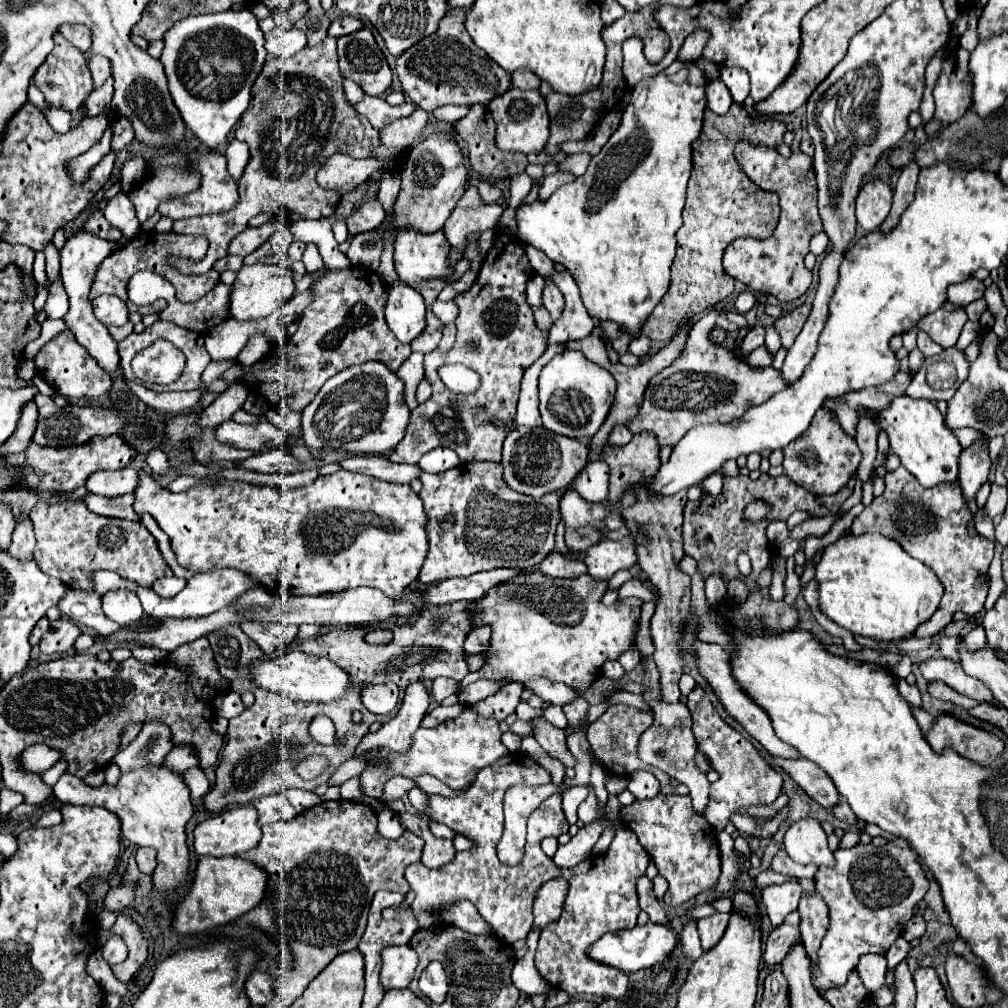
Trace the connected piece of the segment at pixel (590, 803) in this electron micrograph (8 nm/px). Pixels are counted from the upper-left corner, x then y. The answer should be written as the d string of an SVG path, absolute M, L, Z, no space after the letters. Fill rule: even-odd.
M590 791L590 795L588 795L588 797L580 803L580 807L578 807L578 819L580 819L582 823L590 823L590 821L594 821L594 819L598 817L600 811L604 811L604 807L598 805L596 795Z

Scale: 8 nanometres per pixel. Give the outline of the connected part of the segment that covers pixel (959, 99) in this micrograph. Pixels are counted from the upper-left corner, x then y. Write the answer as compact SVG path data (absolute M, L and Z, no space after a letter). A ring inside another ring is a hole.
M960 47L944 59L942 75L934 87L936 119L940 119L942 123L960 119L970 103L968 57L968 51Z

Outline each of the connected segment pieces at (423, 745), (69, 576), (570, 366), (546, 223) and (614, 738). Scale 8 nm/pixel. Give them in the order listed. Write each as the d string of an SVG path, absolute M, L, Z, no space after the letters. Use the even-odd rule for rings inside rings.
M464 707L464 711L456 719L448 719L432 729L420 727L414 733L414 745L406 755L394 753L392 749L382 749L378 759L370 761L368 767L362 771L362 775L360 775L362 789L368 797L380 799L382 787L390 777L404 775L404 777L412 779L416 775L430 773L436 779L440 779L442 783L446 783L450 789L464 791L474 783L474 779L482 767L492 765L494 761L498 761L500 757L504 757L508 753L508 749L500 741L500 735L502 733L500 733L496 721L480 717L470 707Z
M58 495L56 503L38 501L30 513L30 521L36 535L34 559L40 571L60 579L70 589L94 591L92 577L96 571L114 571L142 587L152 587L156 579L174 575L146 527L126 519L96 515L88 511L82 499L64 499Z
M564 349L560 355L554 355L550 363L544 365L538 379L538 399L540 415L546 429L574 439L592 437L604 423L610 405L616 393L616 379L608 369L588 361L584 353Z
M674 61L668 69L656 73L656 75L644 77L632 91L632 97L630 97L628 107L624 109L620 127L608 139L608 143L602 147L602 151L592 157L588 171L582 177L578 177L574 183L562 185L560 189L556 189L546 201L534 201L530 205L520 203L516 207L516 223L518 223L520 241L544 251L554 263L562 263L568 271L572 271L572 275L574 275L574 279L580 287L582 303L586 305L586 309L590 311L592 317L596 317L598 321L612 319L612 321L620 323L624 327L624 331L632 333L634 337L638 337L640 327L644 325L644 321L648 319L648 315L658 305L660 297L666 293L666 289L670 285L670 265L672 265L674 251L676 251L676 237L674 235L682 225L682 207L684 207L684 201L686 201L686 183L688 183L690 173L692 173L692 143L700 137L700 131L702 131L702 117L704 117L704 111L706 111L706 87L708 87L706 73L698 67L696 61L688 61L688 63Z
M612 705L588 727L586 737L590 741L594 757L600 763L604 763L606 767L612 767L612 763L616 763L616 765L624 767L626 773L632 773L632 771L638 771L638 769L648 769L650 773L654 773L658 777L658 781L662 785L670 785L670 777L664 771L650 767L650 765L644 765L644 761L640 761L640 757L636 753L636 745L638 745L640 736L651 724L652 716L648 715L646 711L640 711L640 709L628 707L628 705ZM638 727L640 727L640 731L638 731Z

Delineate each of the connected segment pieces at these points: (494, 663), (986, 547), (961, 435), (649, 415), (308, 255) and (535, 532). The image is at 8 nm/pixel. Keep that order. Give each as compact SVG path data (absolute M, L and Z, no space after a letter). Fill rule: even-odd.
M522 573L514 577L512 581L490 589L486 597L476 601L476 621L478 625L490 625L492 627L492 649L496 649L496 655L492 661L484 663L484 667L474 675L476 679L512 679L512 681L534 681L540 677L562 681L578 691L588 689L588 681L596 679L602 665L606 661L618 659L624 651L634 647L636 641L636 629L638 619L642 613L642 599L628 597L622 603L614 603L610 607L604 607L600 603L602 595L606 593L606 583L594 581L594 577L582 575L578 579L554 579L546 577L542 573Z
M898 467L896 471L888 471L886 477L886 491L882 497L876 497L852 523L852 533L854 535L864 535L864 533L880 533L884 537L890 537L894 541L898 541L914 559L920 559L924 565L928 565L936 577L940 579L940 583L944 585L944 597L940 601L940 607L938 611L928 619L924 621L924 625L920 625L920 629L916 629L916 637L922 639L922 637L932 637L936 633L940 633L954 617L954 613L966 613L966 615L976 615L982 607L984 607L984 601L986 601L986 593L988 593L988 587L986 585L980 585L976 581L976 575L978 573L986 573L988 567L990 567L990 561L992 561L992 555L994 555L994 543L984 539L984 537L968 537L968 527L966 523L972 519L972 513L970 509L966 507L964 499L962 499L962 493L960 493L960 485L958 483L952 483L952 491L936 491L936 489L924 489L916 477L912 477L908 473L908 469L904 467ZM908 507L916 507L916 515L908 515ZM920 515L926 515L926 523L920 523L922 517Z
M964 427L964 429L956 429L956 431L954 431L954 435L956 435L956 437L958 437L958 441L962 443L962 447L972 445L972 443L976 441L976 437L978 437L976 429L968 429L968 427Z
M717 310L704 313L692 327L680 359L668 369L660 371L648 383L640 413L628 425L632 433L644 429L654 431L660 437L660 445L674 447L676 441L680 441L694 425L728 423L732 419L738 419L748 407L768 401L768 397L786 387L780 371L776 371L774 367L752 367L746 363L746 359L738 359L730 349L708 341L706 330L714 328L720 314Z
M308 243L308 245L306 245L306 251L304 251L304 255L302 255L302 263L306 265L306 271L308 271L308 273L324 267L322 257L320 257L320 253L318 253L318 247L316 247L314 243Z
M470 461L460 463L454 469L448 469L444 473L422 473L422 491L420 499L424 501L424 509L428 515L428 555L420 569L418 583L430 585L436 581L444 581L450 577L468 577L478 571L498 569L498 567L516 567L516 569L534 569L548 553L554 549L554 533L560 523L560 497L562 493L574 489L576 481L568 485L568 489L560 489L556 493L548 493L542 499L532 499L528 495L522 495L514 489L510 489L502 479L502 465L494 461ZM454 513L456 527L452 529L440 529L438 523Z

